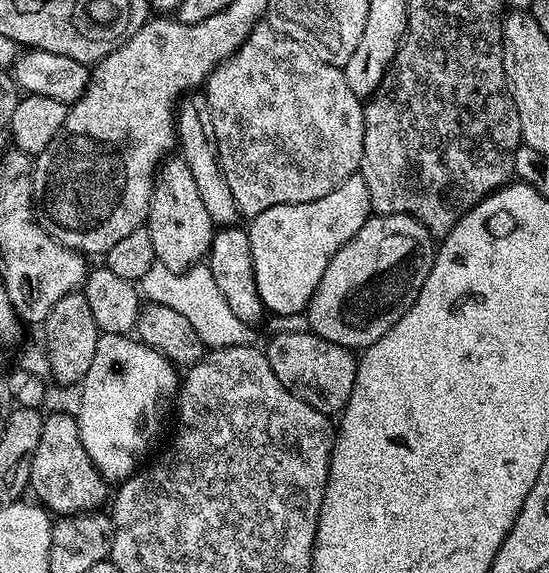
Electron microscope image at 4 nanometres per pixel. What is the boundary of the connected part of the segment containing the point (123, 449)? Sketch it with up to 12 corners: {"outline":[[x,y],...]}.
{"outline":[[100,333],[74,416],[109,483],[132,476],[182,384],[166,355]]}

